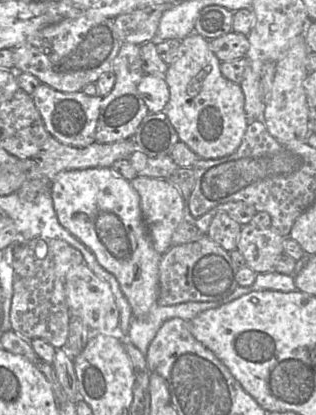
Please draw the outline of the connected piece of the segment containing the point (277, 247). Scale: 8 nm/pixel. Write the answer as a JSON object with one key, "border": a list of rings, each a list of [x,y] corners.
{"border":[[[252,222],[242,226],[237,242],[246,266],[258,273],[274,271],[277,258],[284,252],[284,237],[275,229],[258,228]]]}

